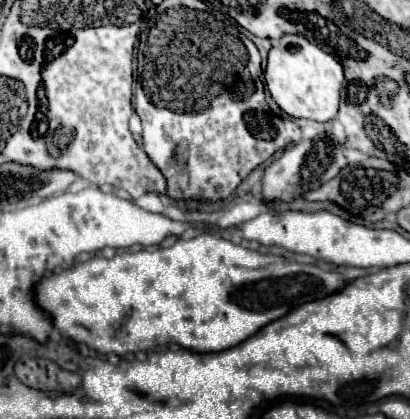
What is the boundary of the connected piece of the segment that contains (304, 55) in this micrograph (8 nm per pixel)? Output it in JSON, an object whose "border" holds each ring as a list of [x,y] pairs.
{"border":[[[285,35],[271,47],[265,83],[267,89],[271,89],[273,101],[291,117],[305,117],[321,123],[337,117],[343,67],[333,55],[319,49],[303,35]]]}

